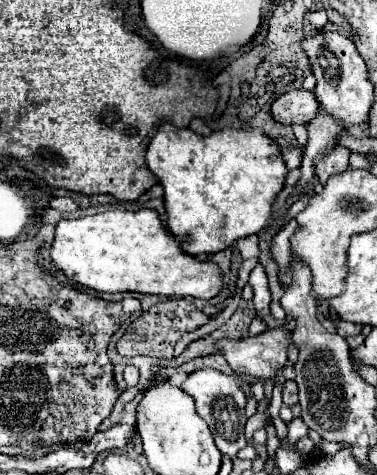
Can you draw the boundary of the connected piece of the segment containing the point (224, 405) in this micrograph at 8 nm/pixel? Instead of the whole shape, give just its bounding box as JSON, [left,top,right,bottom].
[180,370,246,458]

